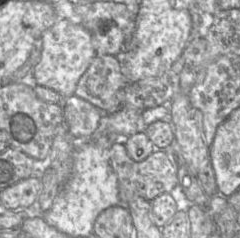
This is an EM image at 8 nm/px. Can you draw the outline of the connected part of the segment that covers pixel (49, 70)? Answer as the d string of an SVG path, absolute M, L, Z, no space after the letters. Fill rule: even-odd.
M58 19L41 36L41 58L33 68L30 82L57 92L63 99L72 96L77 84L96 56L88 30L70 19Z

